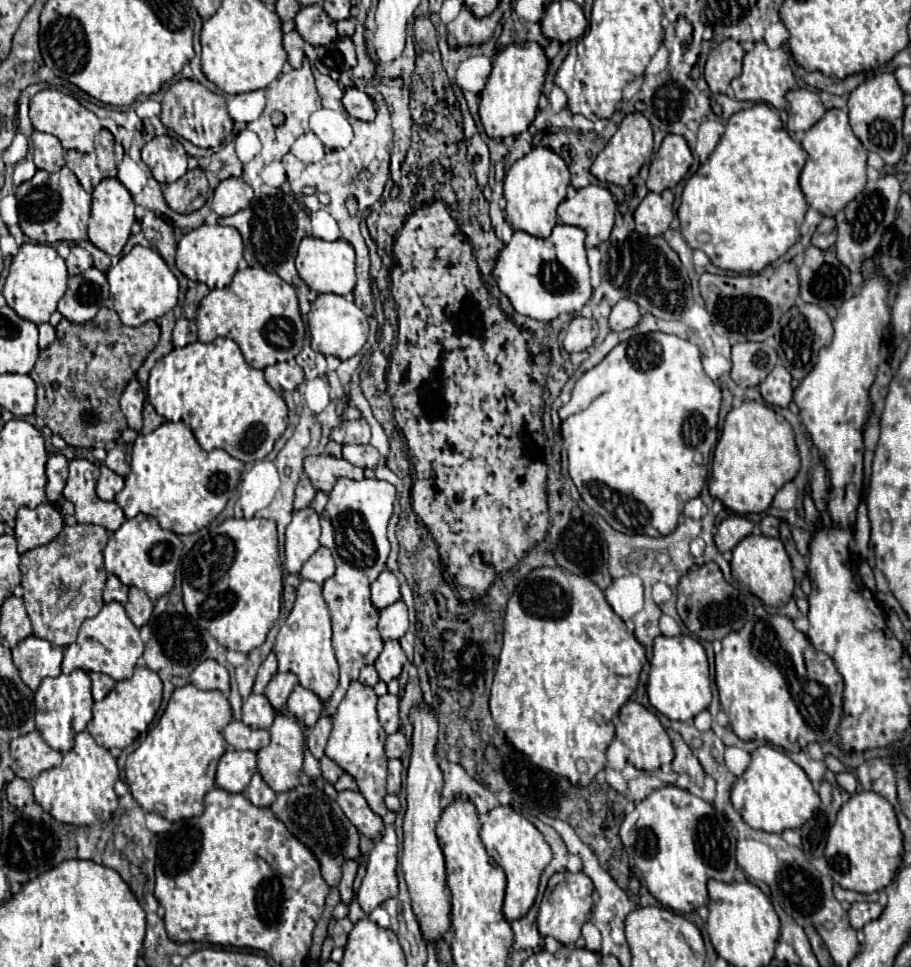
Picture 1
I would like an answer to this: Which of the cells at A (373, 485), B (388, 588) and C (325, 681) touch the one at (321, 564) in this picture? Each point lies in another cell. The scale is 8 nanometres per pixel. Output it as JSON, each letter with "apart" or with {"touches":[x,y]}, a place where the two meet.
{"A":{"touches":[332,559]},"B":"apart","C":{"touches":[312,581]}}

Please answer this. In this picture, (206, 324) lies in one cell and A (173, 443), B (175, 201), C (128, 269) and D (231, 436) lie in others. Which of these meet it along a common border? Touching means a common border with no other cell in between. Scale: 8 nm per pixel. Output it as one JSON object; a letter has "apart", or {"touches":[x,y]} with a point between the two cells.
{"A":"apart","B":"apart","C":"apart","D":{"touches":[238,347]}}

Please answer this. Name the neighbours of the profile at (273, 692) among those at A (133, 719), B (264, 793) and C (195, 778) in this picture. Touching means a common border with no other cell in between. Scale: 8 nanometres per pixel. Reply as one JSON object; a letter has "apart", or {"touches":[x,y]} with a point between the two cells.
{"A":"apart","B":"apart","C":"apart"}

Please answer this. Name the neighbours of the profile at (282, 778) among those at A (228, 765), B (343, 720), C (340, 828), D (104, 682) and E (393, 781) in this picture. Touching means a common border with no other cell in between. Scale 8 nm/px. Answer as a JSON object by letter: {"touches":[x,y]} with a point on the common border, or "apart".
{"A":{"touches":[256,761]},"B":"apart","C":{"touches":[288,791]},"D":"apart","E":"apart"}

